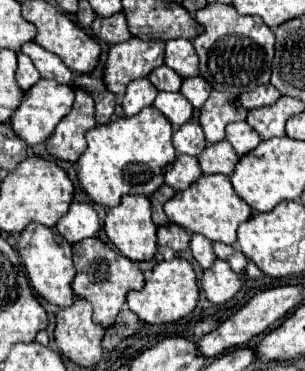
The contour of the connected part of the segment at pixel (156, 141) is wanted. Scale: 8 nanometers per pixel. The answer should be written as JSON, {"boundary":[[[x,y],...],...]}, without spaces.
{"boundary":[[[146,107],[132,117],[120,117],[106,125],[96,125],[86,133],[88,147],[78,159],[78,181],[88,197],[104,207],[114,207],[124,195],[152,195],[164,183],[166,165],[176,159],[172,145],[174,127],[156,109]]]}

